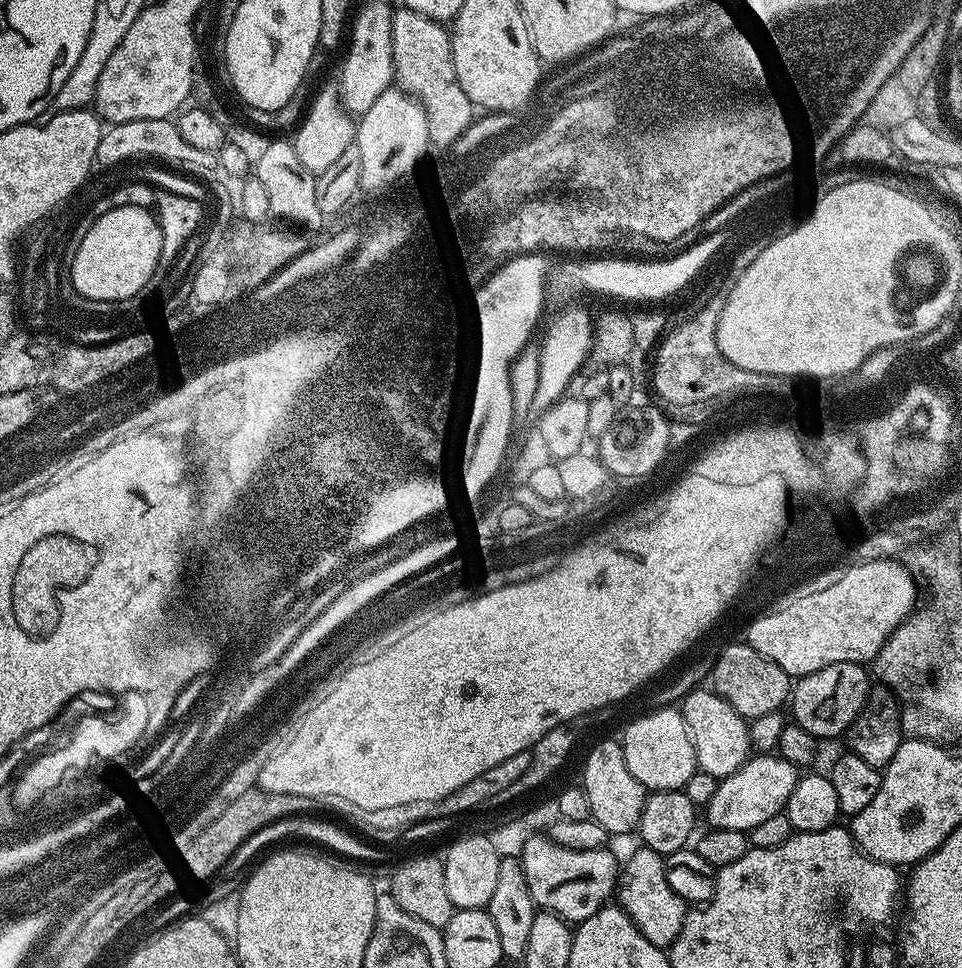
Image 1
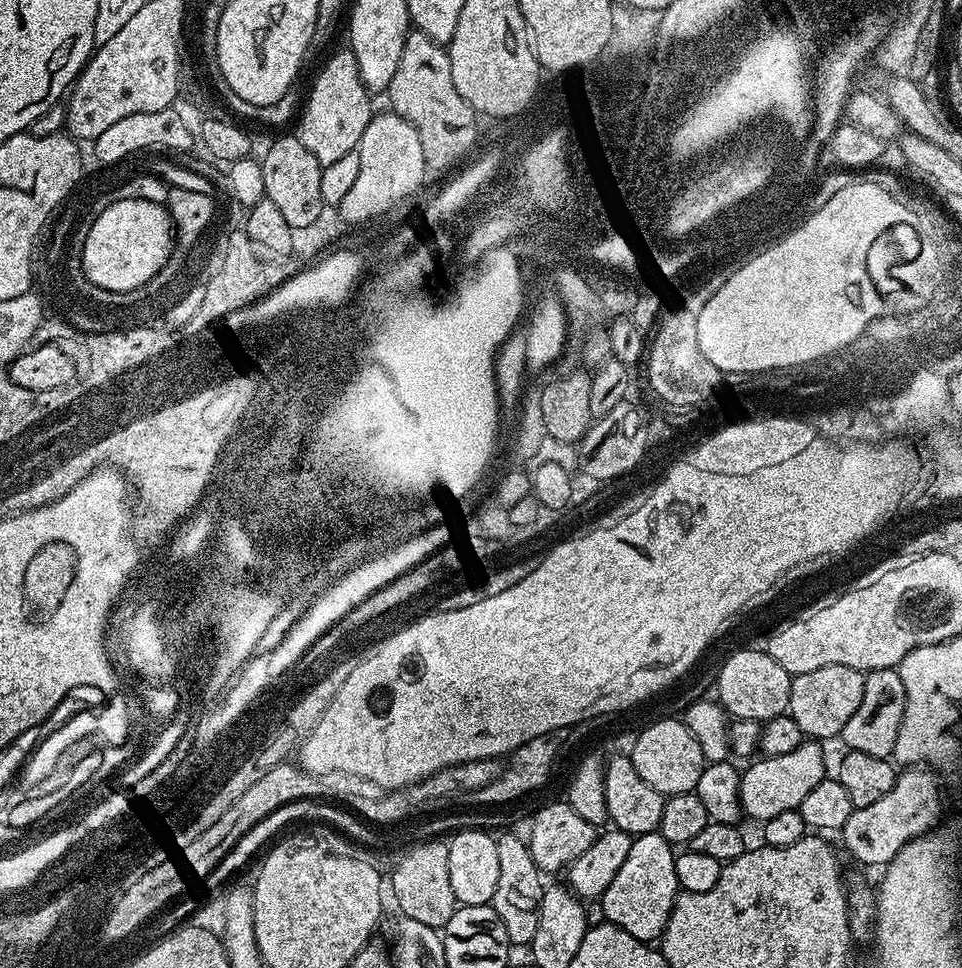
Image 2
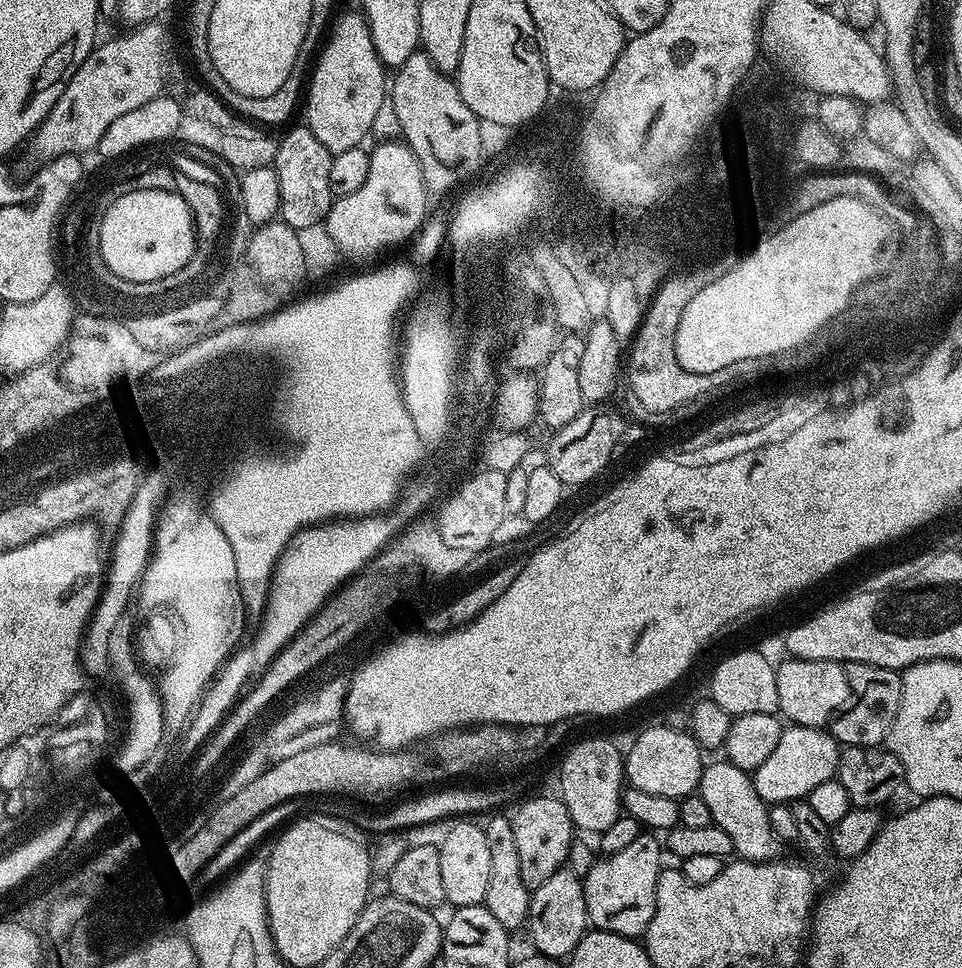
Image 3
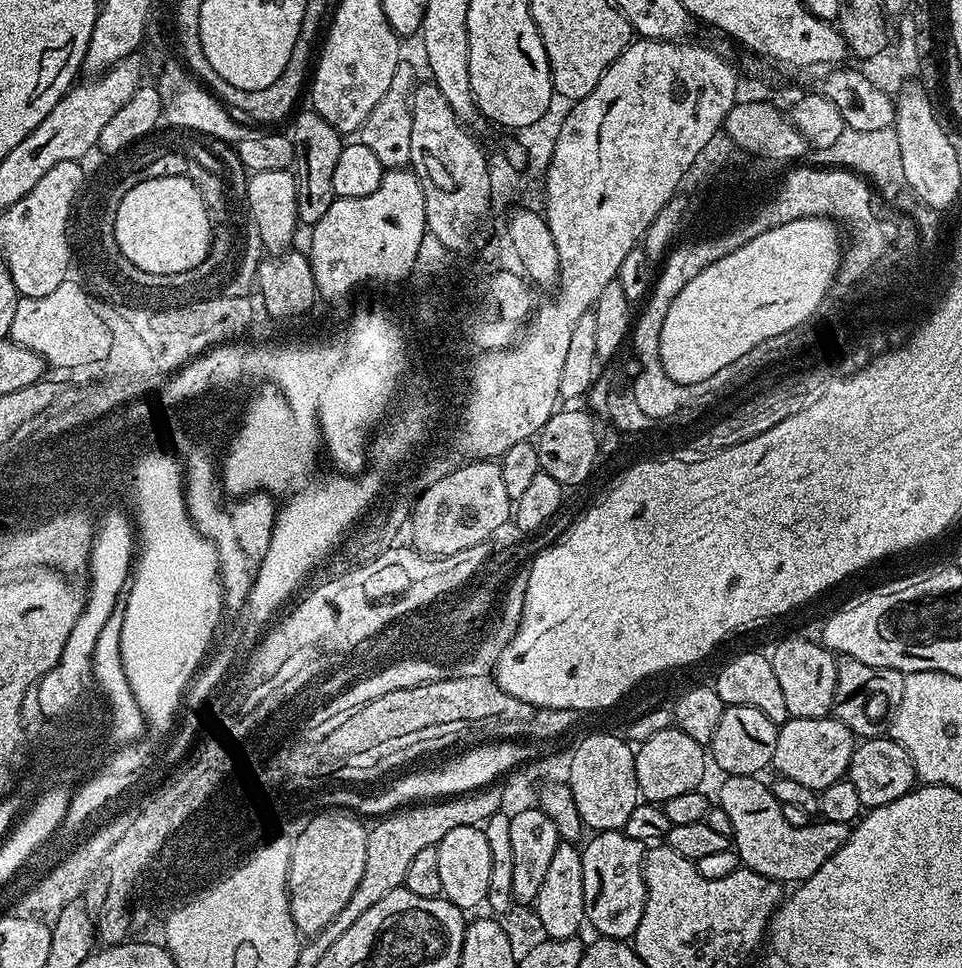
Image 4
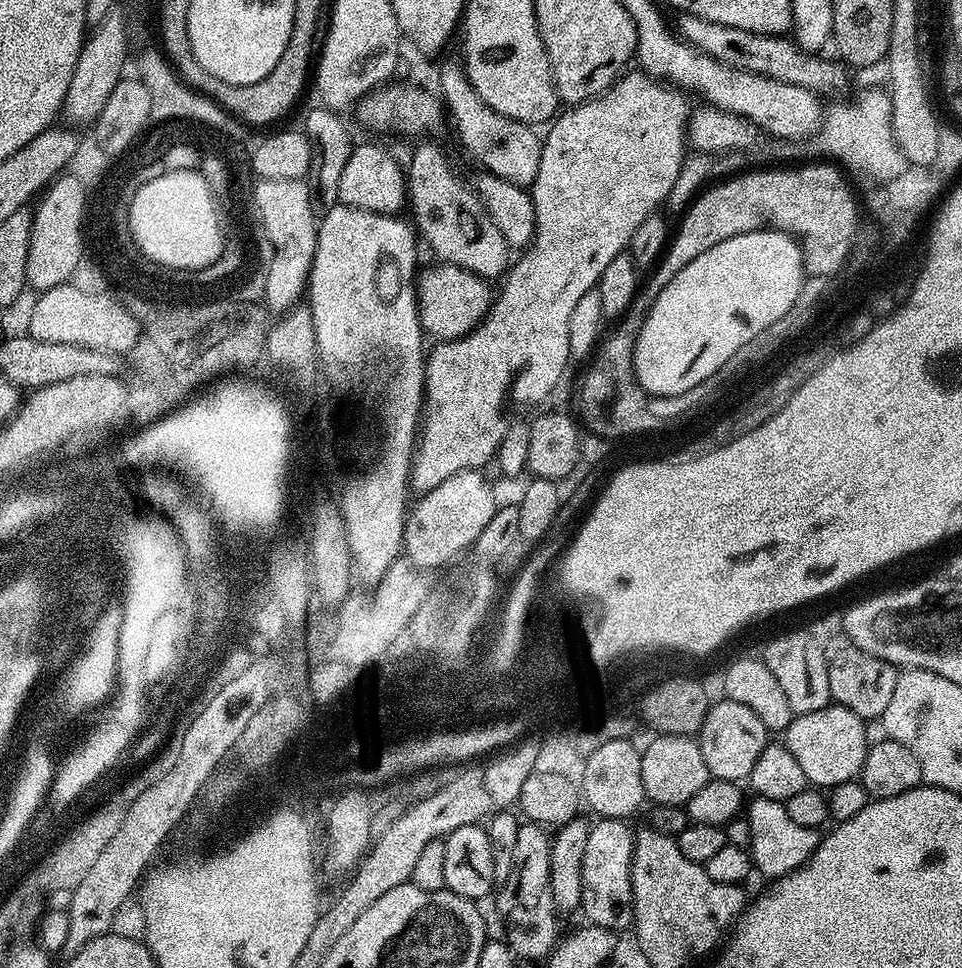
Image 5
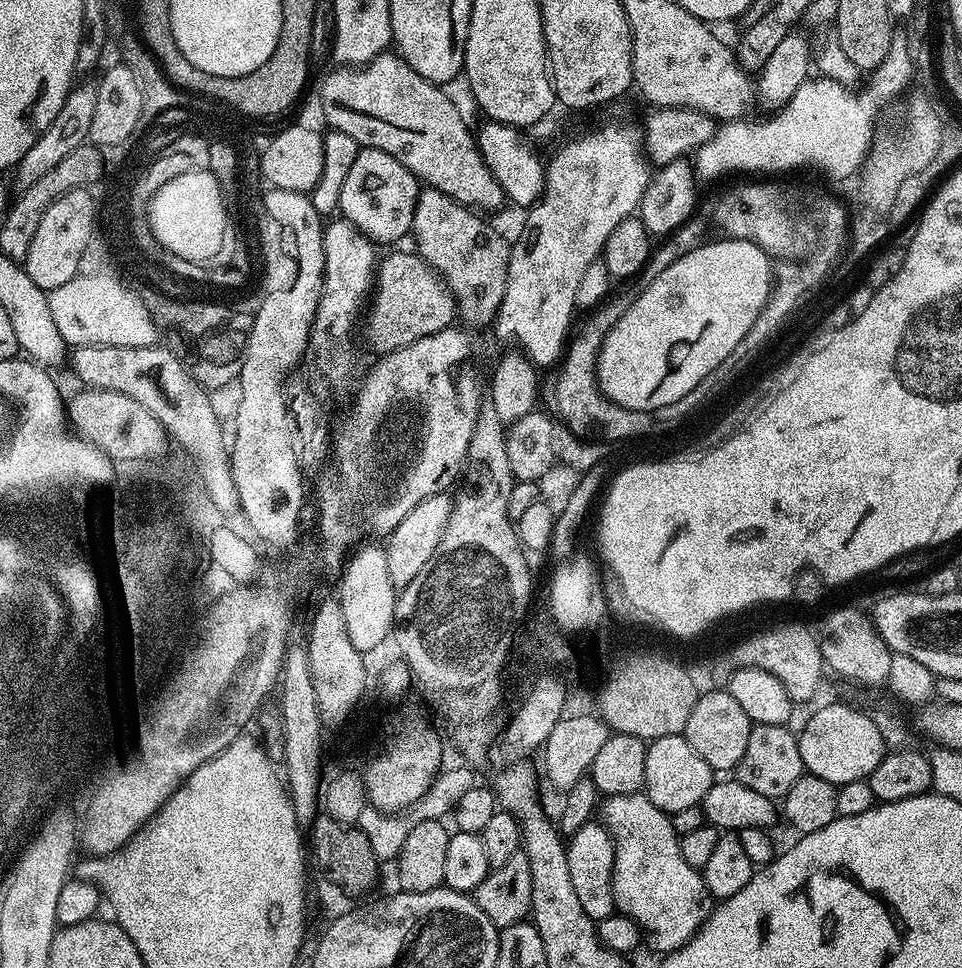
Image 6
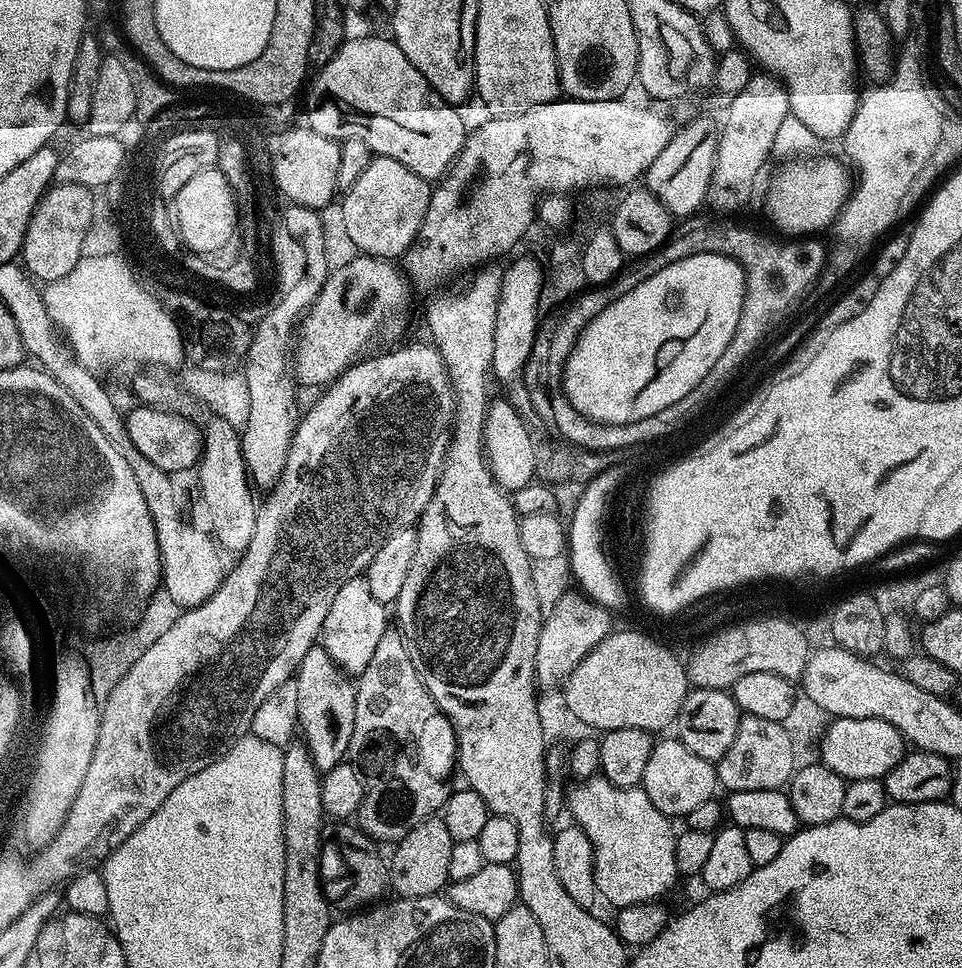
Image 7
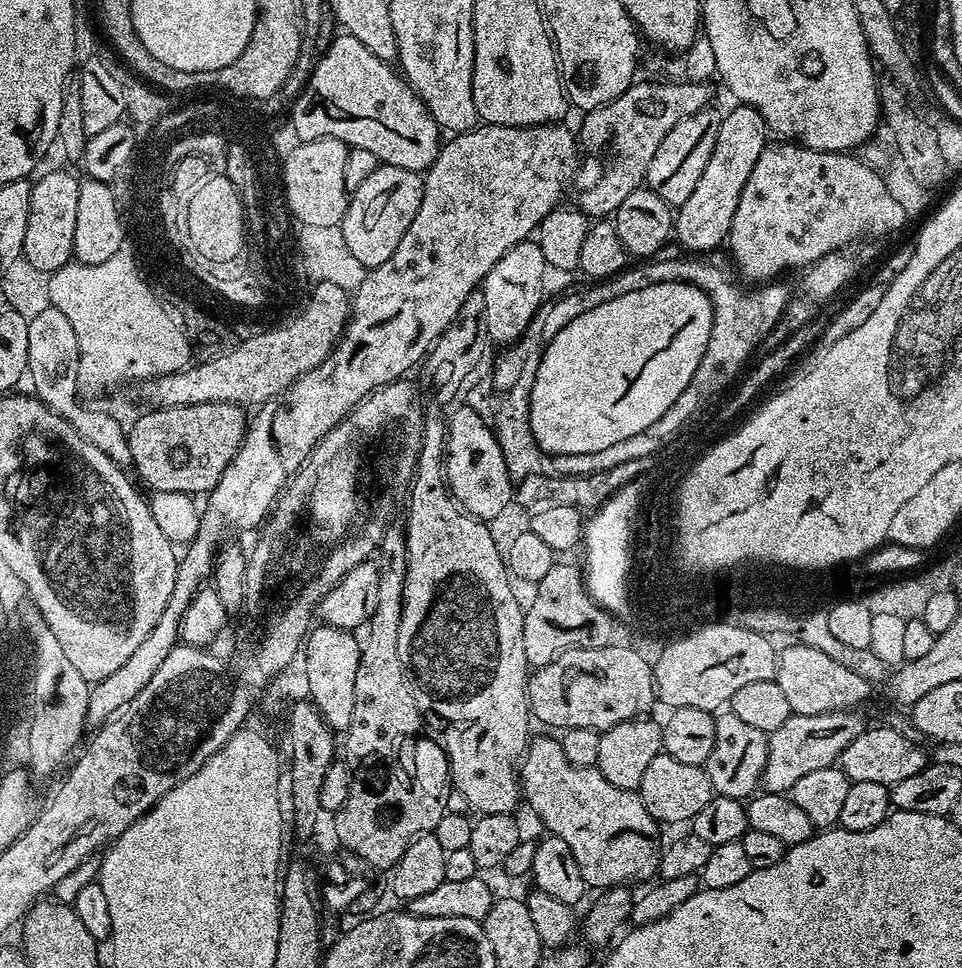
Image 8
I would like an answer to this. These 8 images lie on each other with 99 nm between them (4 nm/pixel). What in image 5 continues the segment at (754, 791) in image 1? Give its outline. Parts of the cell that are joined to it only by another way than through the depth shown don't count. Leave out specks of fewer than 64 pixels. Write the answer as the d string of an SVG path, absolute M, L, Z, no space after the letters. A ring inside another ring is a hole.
M830 702L822 710L793 715L790 726L782 733L782 740L802 766L809 785L827 790L838 782L859 777L870 743L870 737L864 728L867 728L865 721L854 714L854 710L846 710L846 706Z

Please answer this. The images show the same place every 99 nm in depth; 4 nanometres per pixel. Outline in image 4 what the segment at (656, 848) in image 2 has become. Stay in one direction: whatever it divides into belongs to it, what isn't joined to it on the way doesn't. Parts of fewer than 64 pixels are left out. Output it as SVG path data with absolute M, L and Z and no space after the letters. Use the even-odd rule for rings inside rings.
M623 830L598 832L591 838L593 840L584 844L580 853L584 919L601 937L627 941L635 937L646 906L645 841L628 837Z

